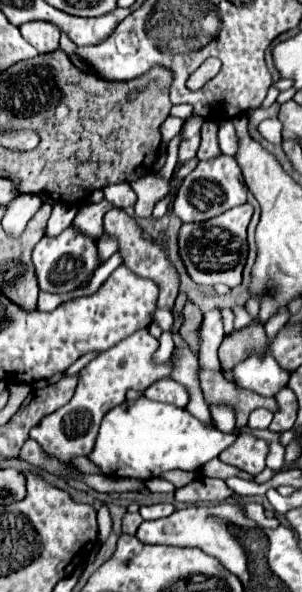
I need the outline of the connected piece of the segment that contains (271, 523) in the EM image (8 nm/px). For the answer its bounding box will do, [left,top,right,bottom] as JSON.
[244,504,280,529]

